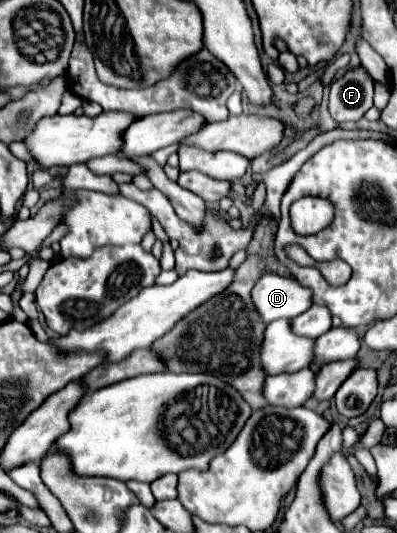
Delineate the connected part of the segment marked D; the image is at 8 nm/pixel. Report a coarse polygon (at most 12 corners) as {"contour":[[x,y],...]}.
{"contour":[[266,273],[252,289],[264,323],[312,307],[312,289]]}

